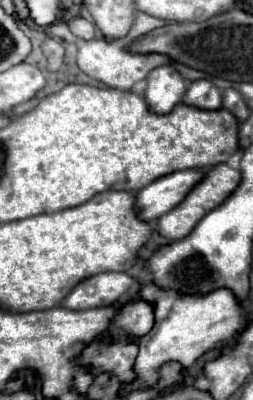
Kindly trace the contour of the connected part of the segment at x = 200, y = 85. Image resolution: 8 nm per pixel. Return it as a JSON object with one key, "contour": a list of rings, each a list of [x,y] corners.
{"contour":[[[197,79],[189,85],[183,103],[195,105],[199,109],[219,109],[221,107],[221,91],[215,83],[207,79]]]}

